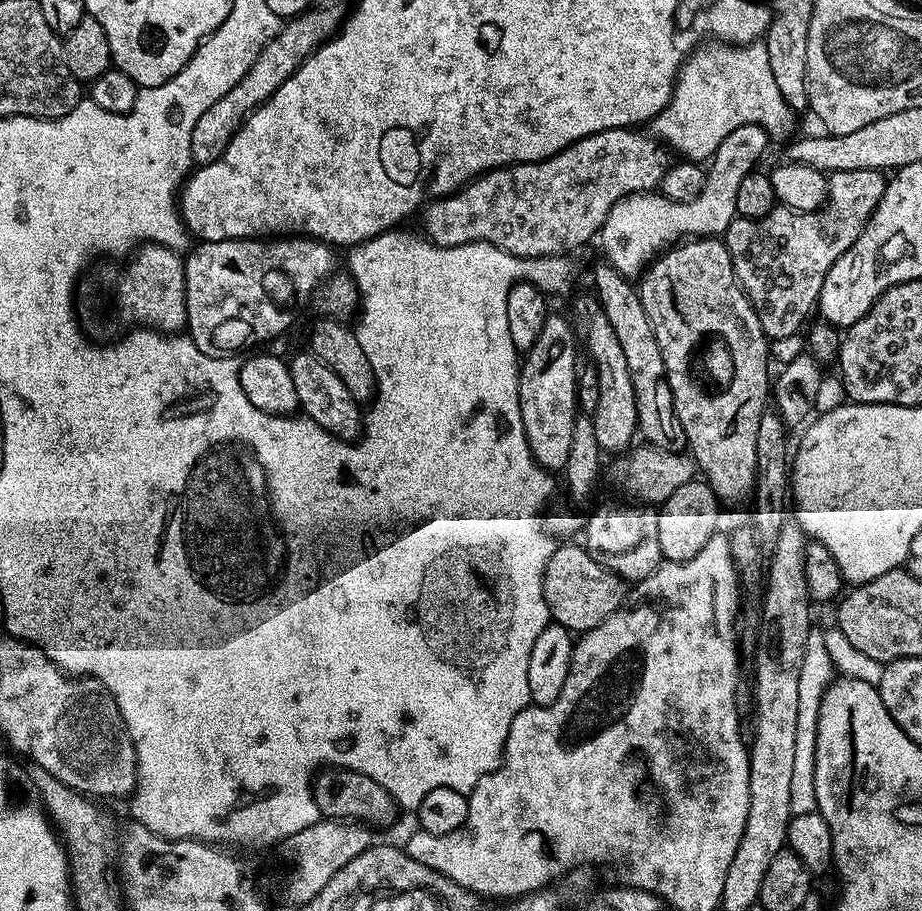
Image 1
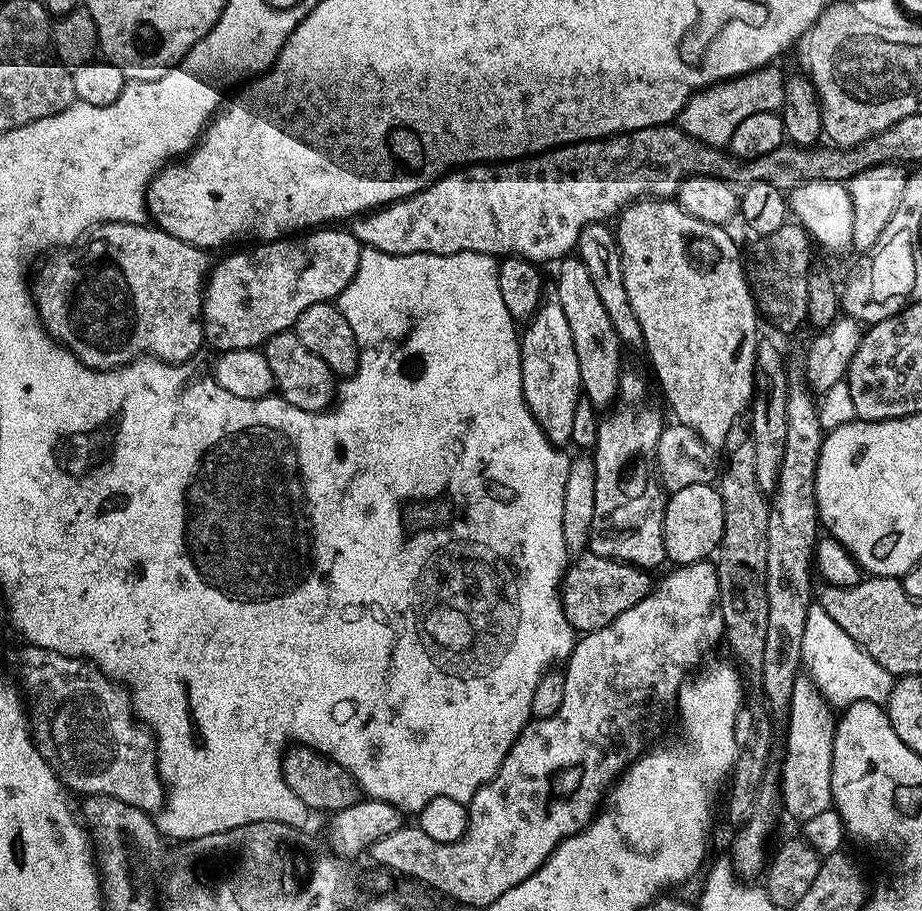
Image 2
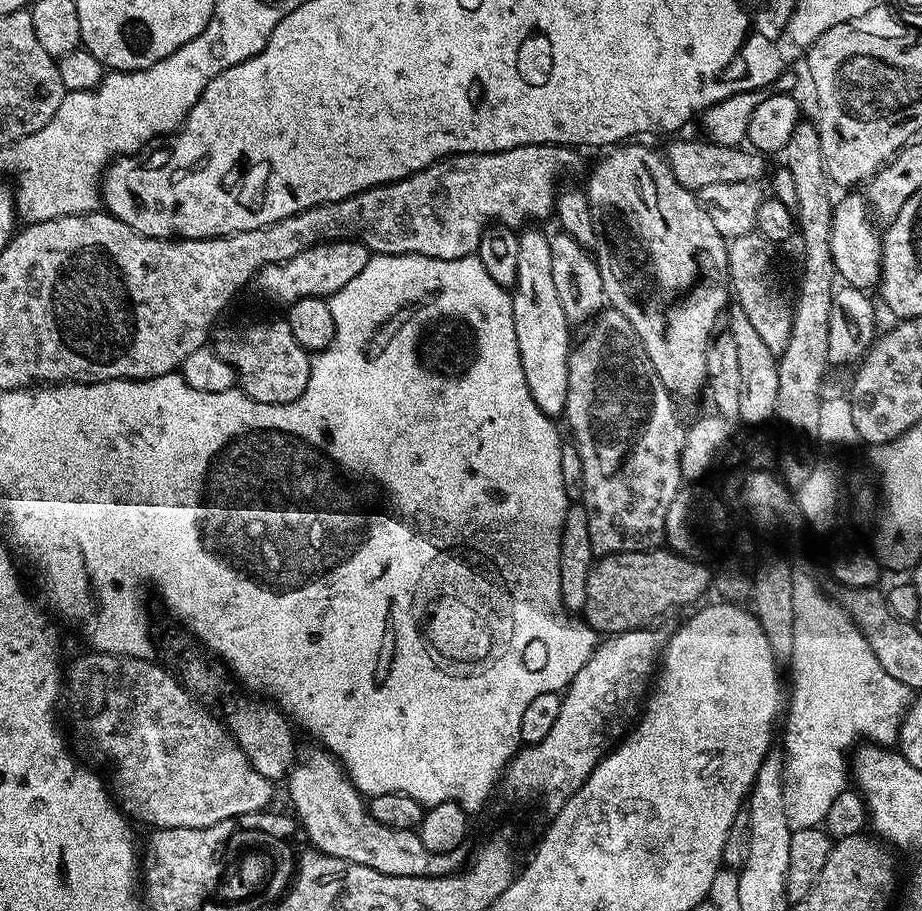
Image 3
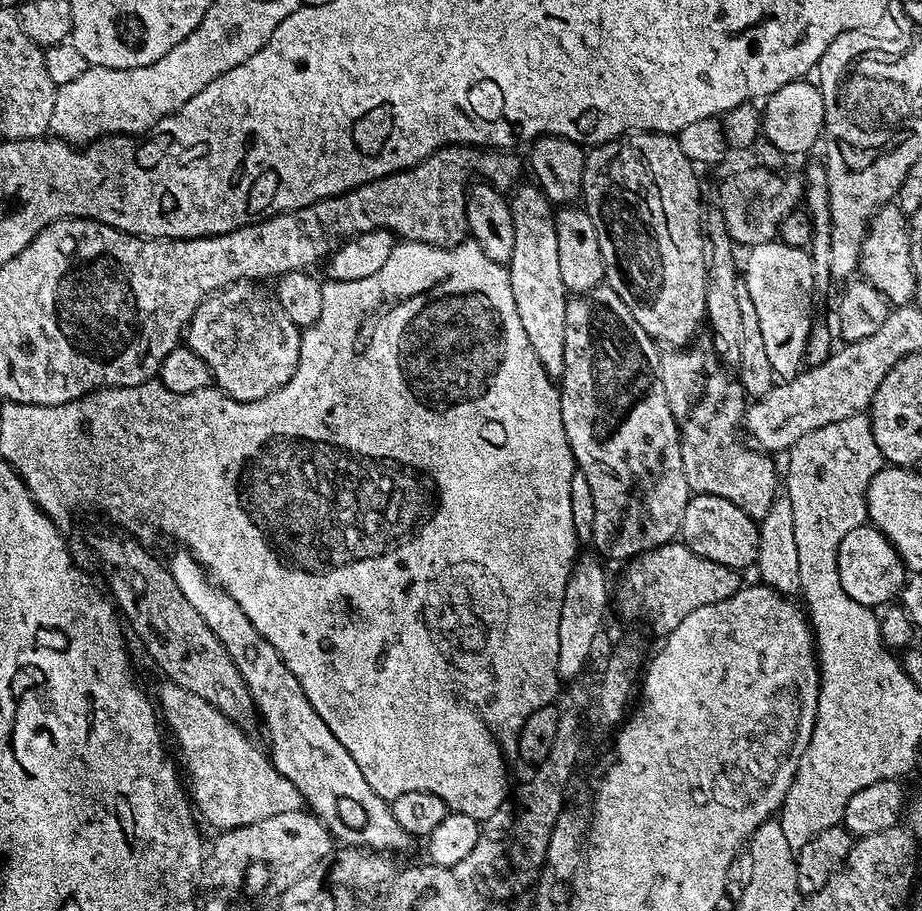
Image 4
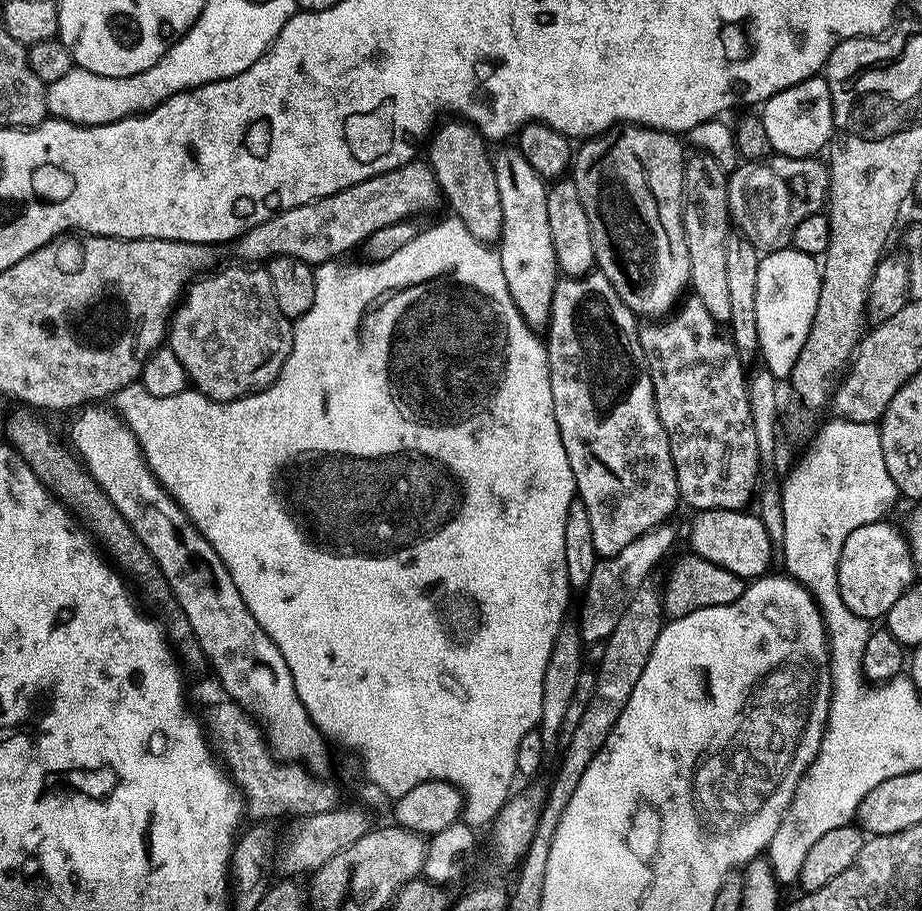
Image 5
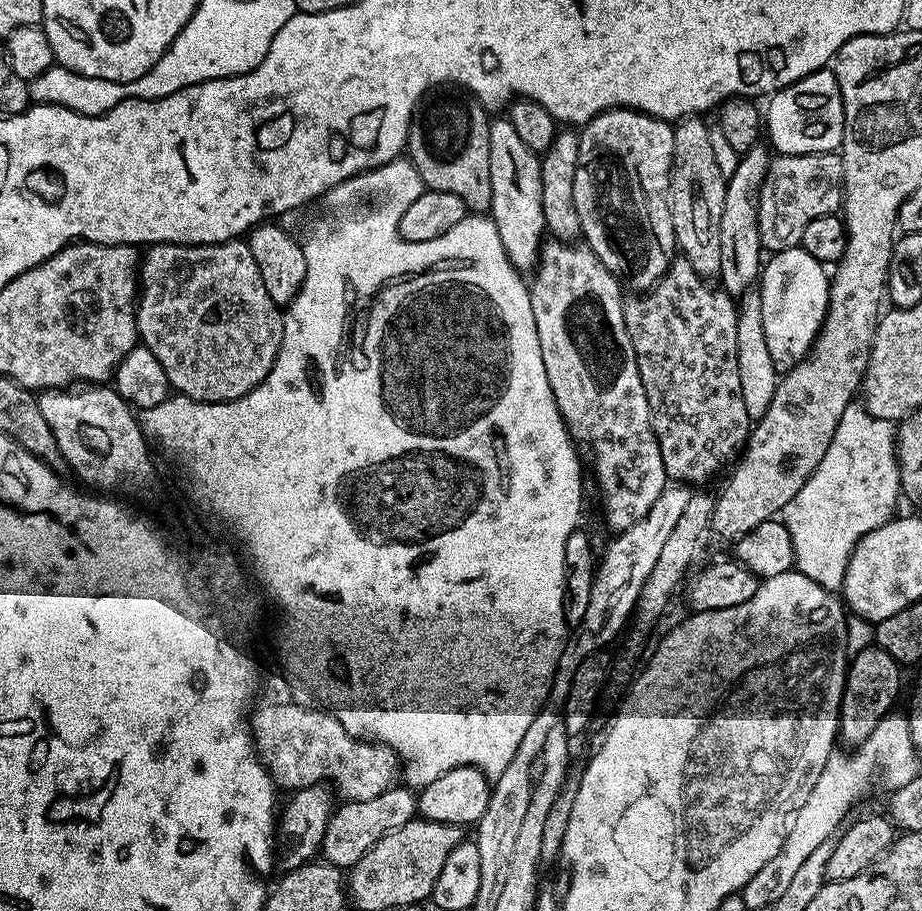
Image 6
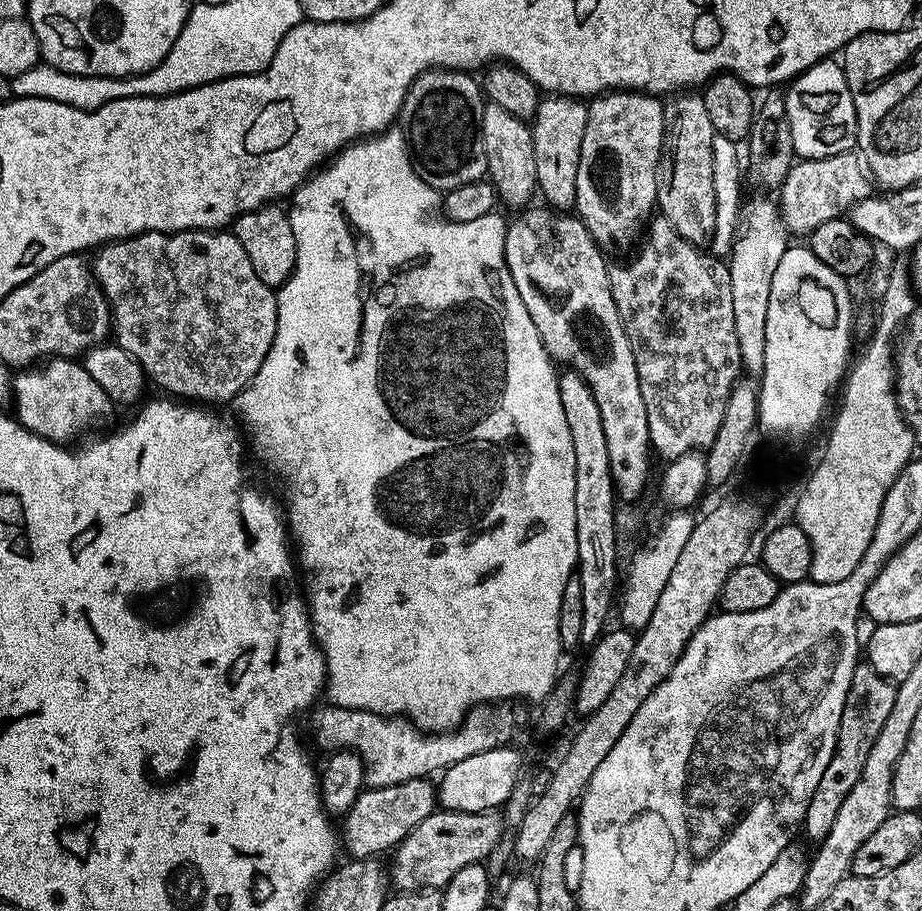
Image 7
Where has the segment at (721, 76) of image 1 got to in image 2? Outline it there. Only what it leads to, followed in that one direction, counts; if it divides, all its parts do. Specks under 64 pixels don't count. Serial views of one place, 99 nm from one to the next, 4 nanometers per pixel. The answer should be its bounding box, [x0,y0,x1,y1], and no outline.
[678,66,785,148]

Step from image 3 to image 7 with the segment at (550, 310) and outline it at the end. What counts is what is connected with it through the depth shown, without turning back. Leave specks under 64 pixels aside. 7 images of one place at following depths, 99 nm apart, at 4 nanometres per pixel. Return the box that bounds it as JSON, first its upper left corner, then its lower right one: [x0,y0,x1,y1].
[482,102,537,210]

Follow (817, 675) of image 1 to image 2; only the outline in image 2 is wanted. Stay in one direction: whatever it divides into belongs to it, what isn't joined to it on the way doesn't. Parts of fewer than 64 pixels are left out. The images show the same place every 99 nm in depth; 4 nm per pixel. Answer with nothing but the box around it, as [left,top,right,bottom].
[780,678,834,822]

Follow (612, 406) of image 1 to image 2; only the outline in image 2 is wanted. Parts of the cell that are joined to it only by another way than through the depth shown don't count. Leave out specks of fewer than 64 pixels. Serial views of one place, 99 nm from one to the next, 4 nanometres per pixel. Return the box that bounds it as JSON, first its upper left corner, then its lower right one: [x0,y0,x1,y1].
[554,254,620,409]

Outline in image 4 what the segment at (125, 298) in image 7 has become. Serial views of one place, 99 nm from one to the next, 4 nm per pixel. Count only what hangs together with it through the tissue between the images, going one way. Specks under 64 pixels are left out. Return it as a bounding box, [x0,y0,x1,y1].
[186,280,301,402]

